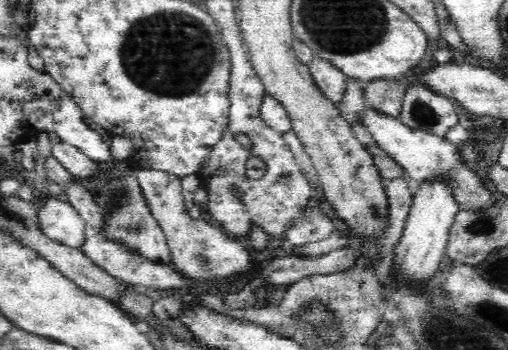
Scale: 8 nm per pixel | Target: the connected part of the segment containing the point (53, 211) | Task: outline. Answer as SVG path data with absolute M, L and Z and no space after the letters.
M49 198L37 211L36 219L45 236L72 248L82 247L87 225L69 202Z

